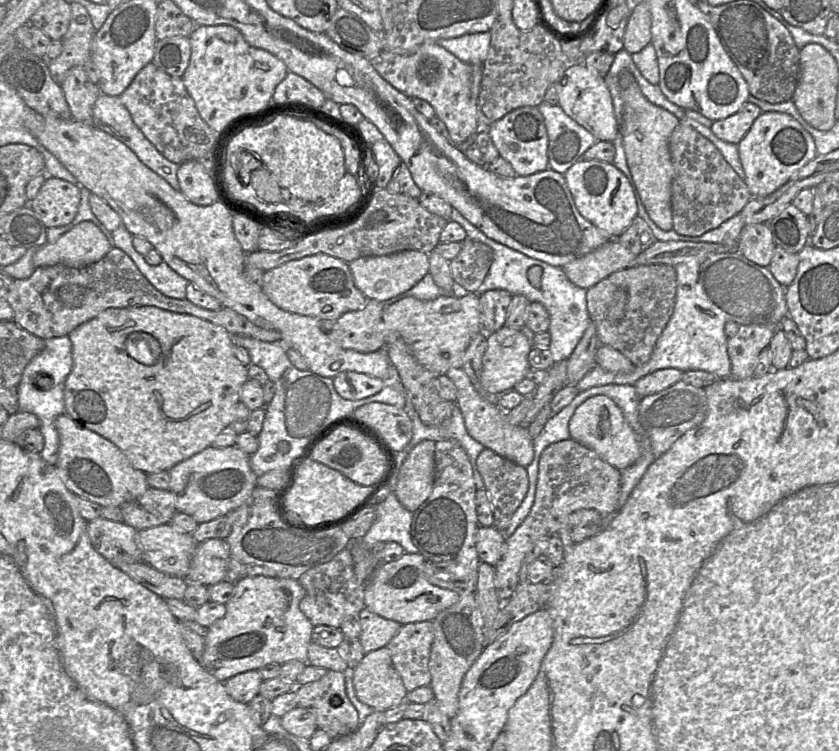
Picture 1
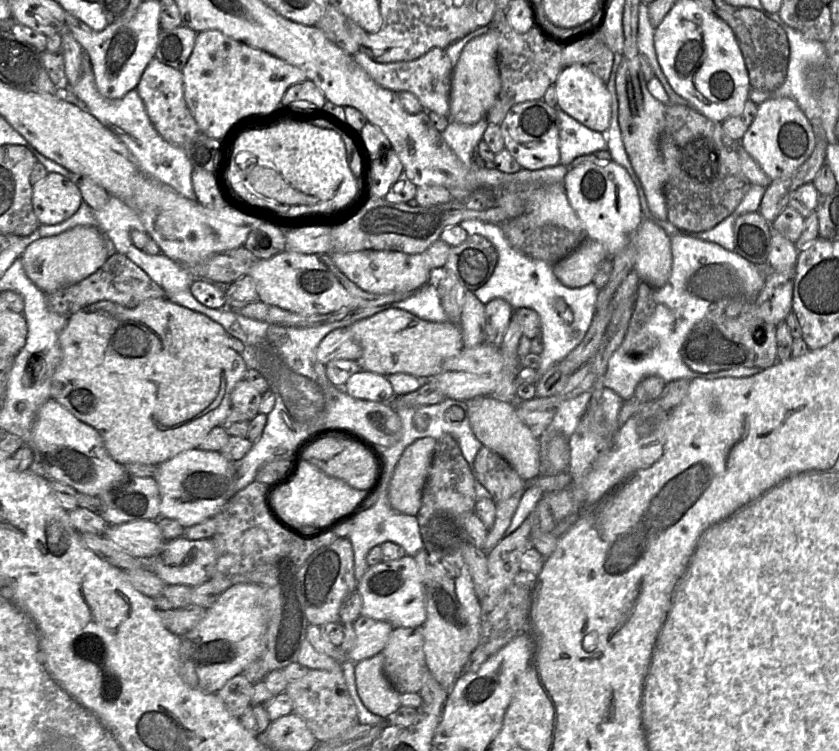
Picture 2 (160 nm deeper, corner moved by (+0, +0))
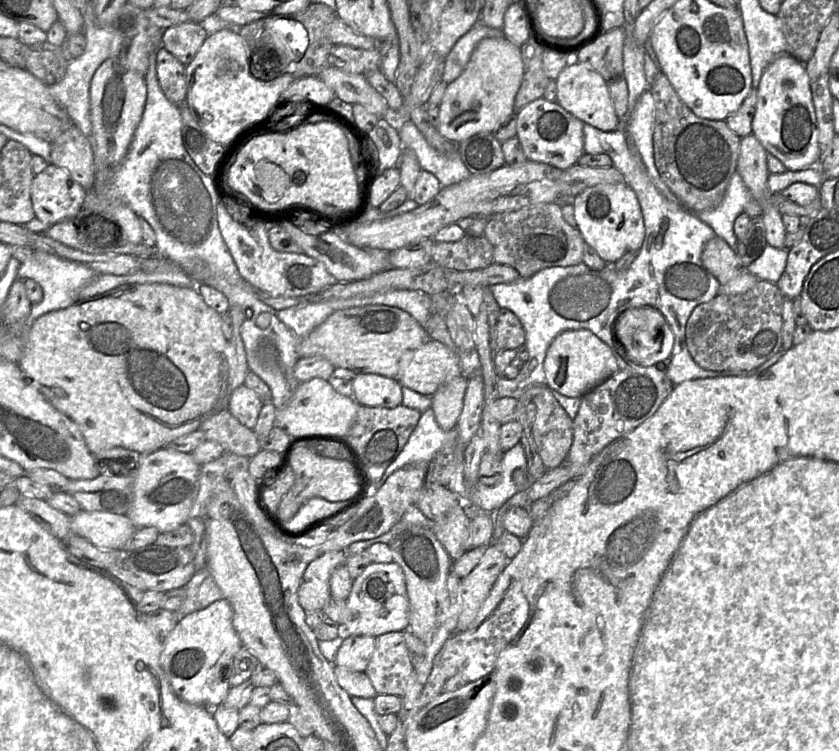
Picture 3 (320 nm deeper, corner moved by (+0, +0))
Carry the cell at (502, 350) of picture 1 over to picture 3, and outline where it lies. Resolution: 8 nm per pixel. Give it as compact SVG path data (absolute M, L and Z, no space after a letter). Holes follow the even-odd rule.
M428 339L402 358L397 380L402 386L432 397L443 384L459 375L463 374L457 350Z

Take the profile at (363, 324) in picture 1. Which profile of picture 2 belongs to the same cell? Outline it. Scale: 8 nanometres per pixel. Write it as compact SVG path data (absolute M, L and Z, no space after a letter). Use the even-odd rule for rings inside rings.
M349 327L337 328L328 333L319 343L315 360L327 364L331 360L358 360L362 348L352 335Z

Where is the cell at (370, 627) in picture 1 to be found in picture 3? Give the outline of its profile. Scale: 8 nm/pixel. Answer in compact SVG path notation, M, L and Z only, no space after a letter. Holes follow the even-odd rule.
M352 635L344 639L338 649L334 665L356 672L366 672L375 649L376 638L367 635Z

